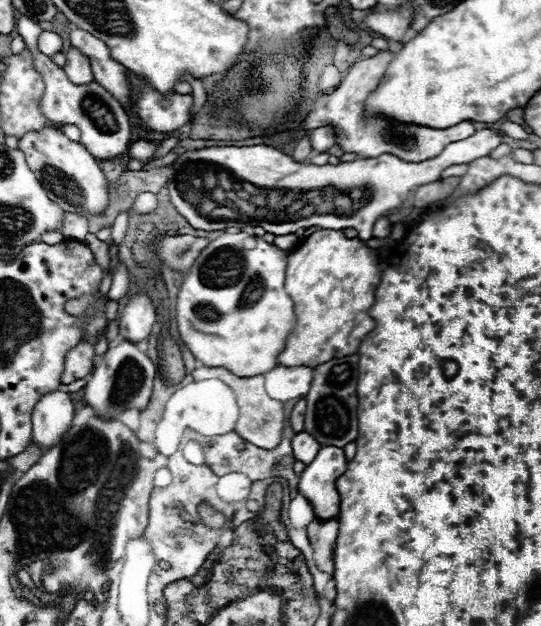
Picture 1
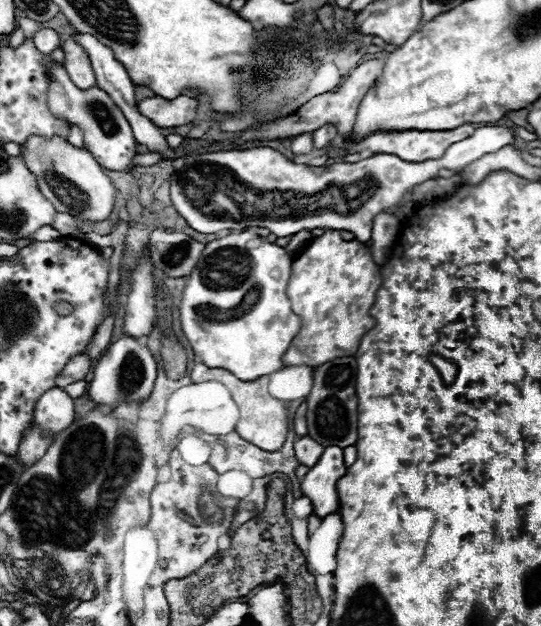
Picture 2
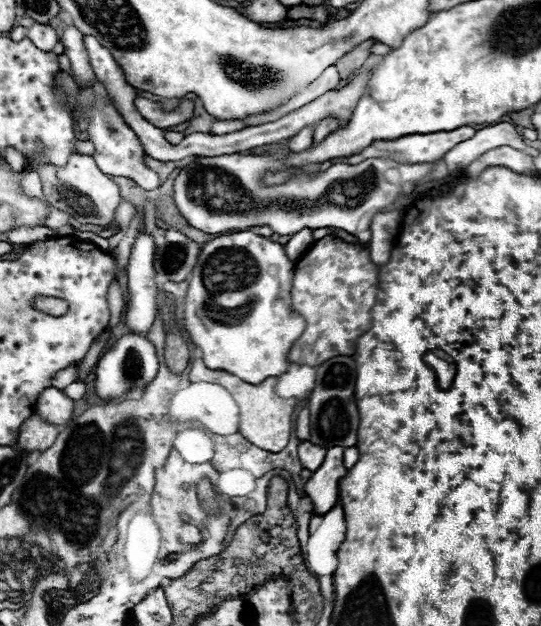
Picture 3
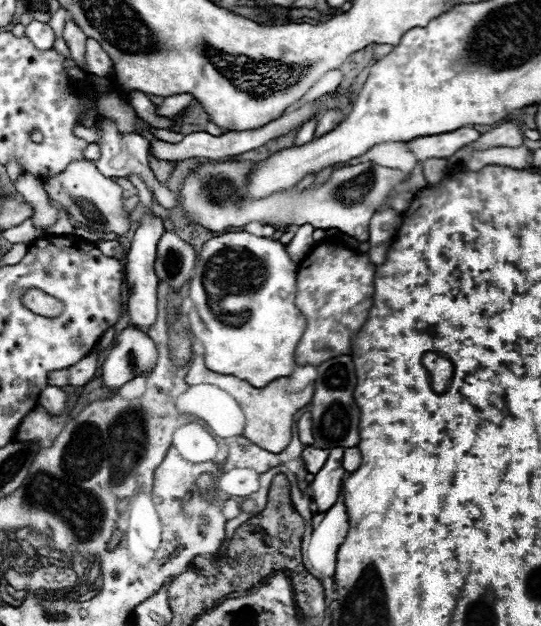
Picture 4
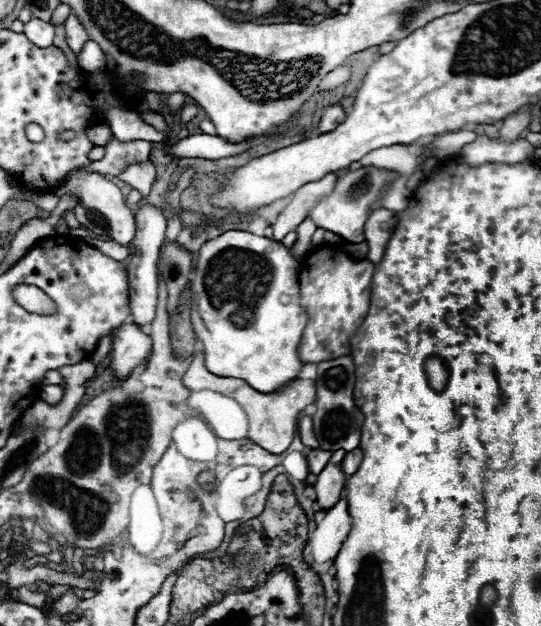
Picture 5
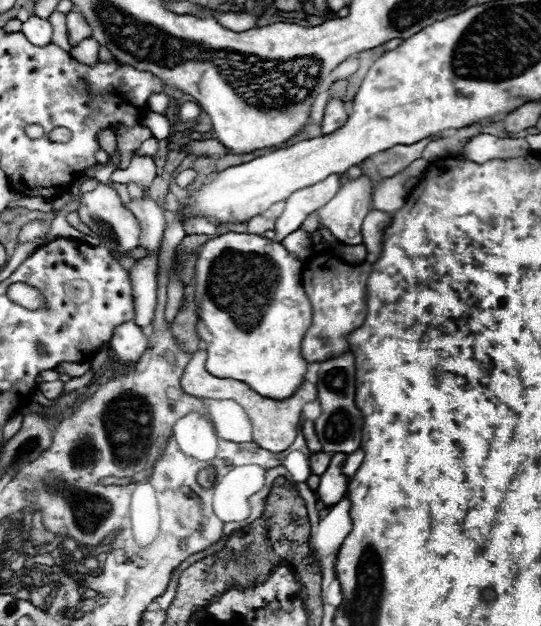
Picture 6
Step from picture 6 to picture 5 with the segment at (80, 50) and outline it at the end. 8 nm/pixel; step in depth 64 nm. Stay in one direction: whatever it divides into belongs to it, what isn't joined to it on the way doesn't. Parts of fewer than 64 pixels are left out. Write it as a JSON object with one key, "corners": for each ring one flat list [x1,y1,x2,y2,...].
{"corners":[[88,40,78,56,78,64,80,68,88,70,88,72,98,72,98,70,106,70,106,54,102,52,102,48,94,42,94,40]]}

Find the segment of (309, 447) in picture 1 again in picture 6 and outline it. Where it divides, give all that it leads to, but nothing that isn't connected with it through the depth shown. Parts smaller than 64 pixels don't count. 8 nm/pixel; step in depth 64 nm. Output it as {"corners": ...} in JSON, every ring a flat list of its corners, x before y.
{"corners":[[314,452,314,454,310,454,310,472,316,474,316,476,324,474,328,464,330,464,330,458,332,458,332,454,328,454,328,452]]}

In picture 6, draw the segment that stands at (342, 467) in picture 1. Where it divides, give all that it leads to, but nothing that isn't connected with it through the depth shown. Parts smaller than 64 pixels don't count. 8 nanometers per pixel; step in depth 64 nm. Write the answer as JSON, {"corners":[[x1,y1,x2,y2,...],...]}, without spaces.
{"corners":[[334,454,330,460,330,466,320,476,320,486,316,490,318,500,324,502,324,506,334,506,334,502,340,502,348,488,348,478,342,474,342,464,346,460,346,454]]}

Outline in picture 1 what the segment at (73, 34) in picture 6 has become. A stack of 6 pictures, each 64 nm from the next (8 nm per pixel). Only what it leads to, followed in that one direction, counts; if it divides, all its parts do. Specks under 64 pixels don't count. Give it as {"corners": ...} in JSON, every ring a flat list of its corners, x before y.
{"corners":[[76,48,66,52,64,72,66,72,68,80,74,82,74,84,90,84,94,80,92,68,90,68,90,60,82,52,78,52]]}

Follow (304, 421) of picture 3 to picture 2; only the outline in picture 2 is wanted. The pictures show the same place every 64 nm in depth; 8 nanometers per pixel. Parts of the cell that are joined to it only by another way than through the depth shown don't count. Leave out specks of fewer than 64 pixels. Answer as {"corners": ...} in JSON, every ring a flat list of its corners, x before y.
{"corners":[[302,402,298,406,298,410,294,412,294,418,292,418,292,426,294,426,294,432,298,436,304,436,308,430,306,430,306,404]]}

